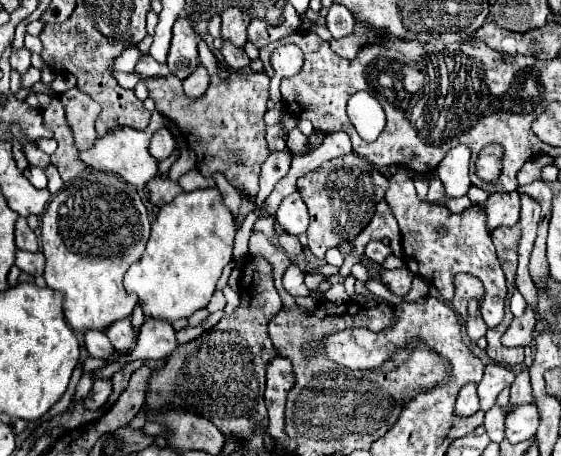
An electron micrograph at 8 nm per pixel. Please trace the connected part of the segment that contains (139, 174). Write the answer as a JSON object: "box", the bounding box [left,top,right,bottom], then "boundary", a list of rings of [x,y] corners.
{"box":[79,98,165,187],"boundary":[[[151,98],[145,99],[144,107],[152,114],[149,127],[145,127],[141,131],[131,129],[131,127],[117,127],[117,129],[109,131],[109,135],[99,137],[97,143],[89,151],[83,151],[79,155],[79,159],[85,165],[89,165],[89,167],[93,167],[97,171],[115,173],[115,175],[123,177],[127,183],[131,183],[135,187],[145,187],[153,177],[159,175],[159,171],[157,171],[159,169],[159,161],[153,159],[153,155],[149,153],[149,141],[151,141],[151,135],[165,125],[165,121],[155,109],[155,104]]]}

